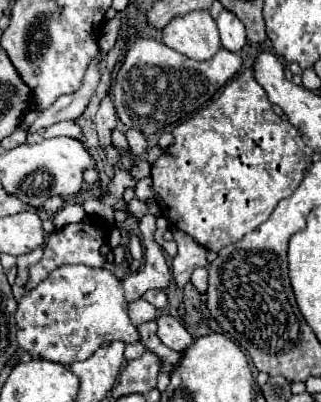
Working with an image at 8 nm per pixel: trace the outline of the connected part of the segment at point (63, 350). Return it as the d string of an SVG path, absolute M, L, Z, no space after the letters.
M61 265L45 281L37 287L29 289L17 303L17 343L23 351L31 353L33 357L41 357L53 363L71 365L73 361L89 359L103 343L123 341L135 343L139 341L137 327L129 321L127 315L127 301L123 295L123 285L115 277L115 273L107 267L87 267L87 265Z

